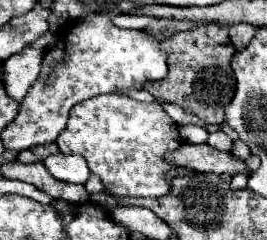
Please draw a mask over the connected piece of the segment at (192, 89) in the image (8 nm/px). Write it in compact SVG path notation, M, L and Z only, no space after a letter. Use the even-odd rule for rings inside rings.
M206 24L178 32L162 42L162 52L166 52L168 64L166 78L144 84L142 88L148 90L156 100L176 104L186 114L194 114L206 124L224 122L224 106L236 92L236 78L230 68L230 60L236 50L228 40L228 28Z

